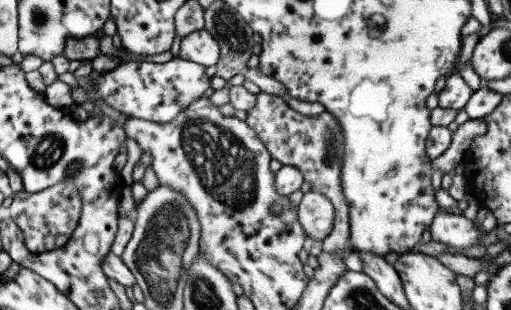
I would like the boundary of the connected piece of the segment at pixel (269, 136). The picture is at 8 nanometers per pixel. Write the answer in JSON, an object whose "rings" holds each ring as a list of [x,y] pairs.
{"rings":[[[260,91],[244,121],[261,139],[273,160],[281,165],[294,166],[302,174],[303,180],[310,184],[311,191],[319,192],[330,200],[335,218],[331,232],[321,240],[321,248],[325,252],[335,253],[343,261],[353,250],[348,245],[348,204],[341,192],[340,181],[344,136],[337,119],[325,110],[313,117],[304,116],[291,109],[280,96]]]}

